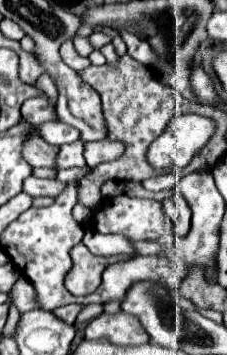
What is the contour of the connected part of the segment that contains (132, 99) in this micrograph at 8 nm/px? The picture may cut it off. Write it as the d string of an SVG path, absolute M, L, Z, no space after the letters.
M129 55L119 57L119 61L115 65L89 67L89 69L81 71L79 75L83 77L83 81L87 81L91 87L95 87L95 91L101 95L103 117L107 123L107 139L125 143L125 153L117 161L97 165L93 169L93 173L81 181L79 203L87 205L87 207L95 207L101 201L99 189L105 181L109 181L109 179L113 179L113 181L145 181L149 177L159 175L159 171L155 171L147 163L147 157L145 157L147 147L151 145L153 139L157 139L167 129L167 123L175 115L173 109L177 107L177 103L179 103L179 113L191 113L191 111L195 111L195 107L191 103L183 101L181 95L175 93L175 89L165 87L161 81L157 81L155 73L149 67L141 65L139 61L135 61Z

